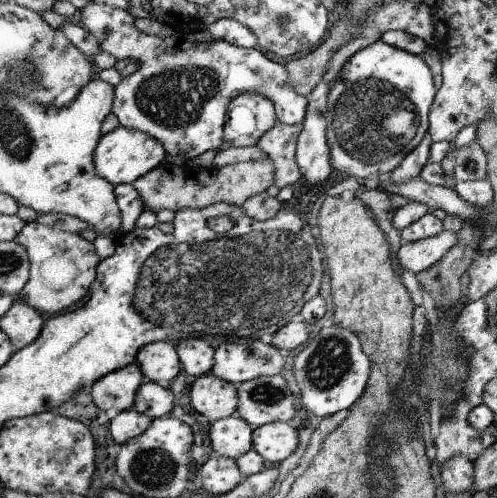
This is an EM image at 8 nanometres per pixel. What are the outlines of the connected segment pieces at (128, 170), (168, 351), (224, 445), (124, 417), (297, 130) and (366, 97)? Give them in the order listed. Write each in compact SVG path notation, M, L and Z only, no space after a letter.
M120 125L110 134L104 134L100 138L94 150L94 168L99 178L108 180L116 188L120 184L134 184L142 176L158 168L165 162L167 156L165 145L160 140L156 140L154 136Z
M167 341L150 343L140 352L136 363L141 365L147 381L165 385L182 370L176 345Z
M237 415L212 423L210 440L215 454L235 461L253 449L253 428Z
M133 407L129 411L120 412L110 422L110 434L119 445L124 445L136 436L142 436L153 422L146 414L137 412Z
M277 124L262 136L257 145L267 155L277 168L274 185L276 188L295 186L302 178L302 172L296 164L296 150L298 138L302 131L302 124Z
M381 39L358 50L342 68L338 87L330 90L330 165L359 181L395 171L427 135L428 112L437 94L432 76L422 56L385 44Z

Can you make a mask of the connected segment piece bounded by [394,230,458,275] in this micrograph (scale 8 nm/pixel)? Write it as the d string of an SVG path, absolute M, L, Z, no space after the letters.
M451 230L440 232L437 236L418 240L417 243L406 243L394 252L396 263L404 266L408 272L418 275L439 262L458 242L458 234Z

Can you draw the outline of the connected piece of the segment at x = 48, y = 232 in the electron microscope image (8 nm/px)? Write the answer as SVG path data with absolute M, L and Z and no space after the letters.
M36 220L26 223L15 242L26 248L30 264L28 283L16 298L32 305L46 319L76 308L97 281L96 268L101 265L100 257L92 246L93 242L86 242L78 234L52 229Z

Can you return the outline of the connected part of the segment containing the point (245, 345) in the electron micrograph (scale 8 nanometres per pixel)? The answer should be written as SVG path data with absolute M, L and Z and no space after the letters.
M241 340L238 344L220 344L214 352L211 374L237 386L258 379L280 375L286 352L261 340Z

